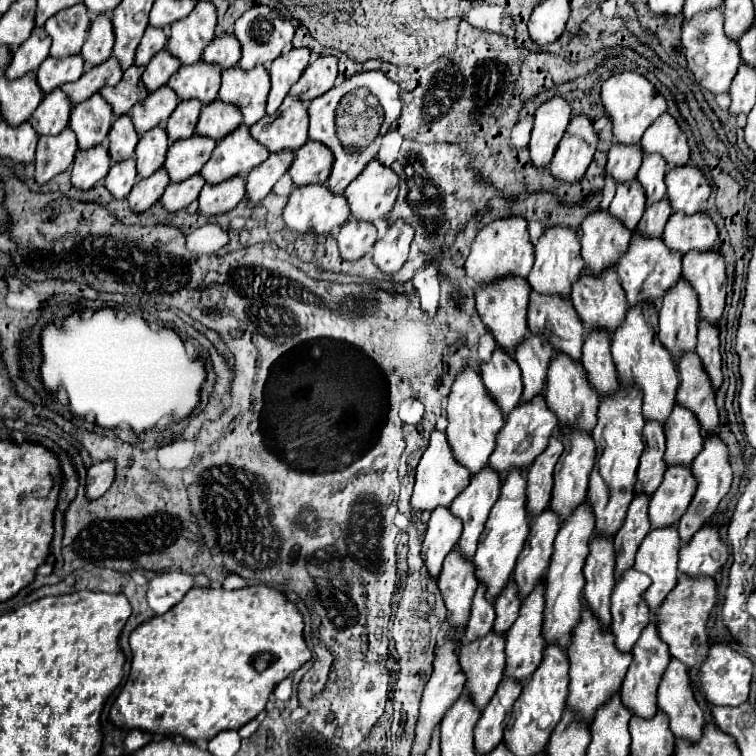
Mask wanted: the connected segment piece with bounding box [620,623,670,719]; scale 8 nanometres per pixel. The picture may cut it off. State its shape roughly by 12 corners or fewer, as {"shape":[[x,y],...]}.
{"shape":[[650,623],[620,689],[642,719],[658,711],[656,691],[670,663],[668,645]]}

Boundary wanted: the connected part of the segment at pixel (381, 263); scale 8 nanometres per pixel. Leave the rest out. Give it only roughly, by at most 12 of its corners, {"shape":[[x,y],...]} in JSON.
{"shape":[[396,221],[372,253],[386,275],[408,259],[414,229]]}

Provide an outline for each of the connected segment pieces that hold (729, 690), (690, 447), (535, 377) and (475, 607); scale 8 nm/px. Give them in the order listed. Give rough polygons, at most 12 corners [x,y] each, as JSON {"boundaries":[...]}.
{"boundaries":[[[722,643],[698,671],[712,707],[746,703],[752,661]],[[674,407],[668,423],[664,461],[692,465],[704,447],[696,417]],[[528,335],[516,349],[524,381],[522,401],[544,393],[552,347]],[[478,585],[464,639],[480,639],[492,631],[494,605]]]}

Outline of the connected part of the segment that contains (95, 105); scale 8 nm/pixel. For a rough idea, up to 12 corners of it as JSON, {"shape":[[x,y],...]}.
{"shape":[[98,93],[72,109],[68,127],[86,151],[102,145],[116,115]]}

